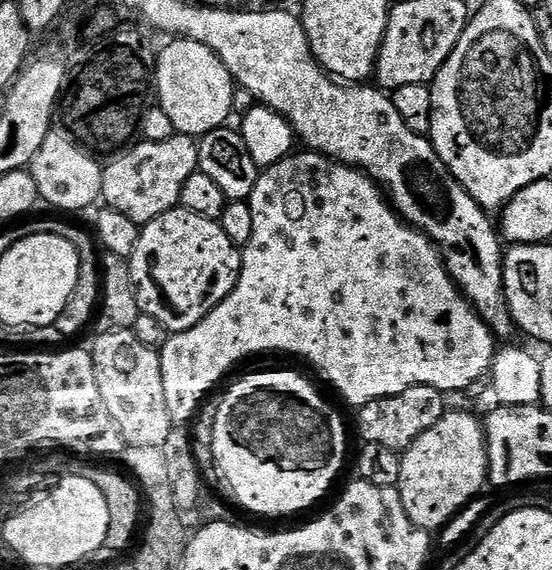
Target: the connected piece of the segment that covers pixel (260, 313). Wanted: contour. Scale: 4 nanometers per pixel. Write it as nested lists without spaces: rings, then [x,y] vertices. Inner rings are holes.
[[[311,150],[298,152],[282,158],[274,166],[263,169],[256,180],[248,200],[250,210],[254,214],[254,234],[250,234],[250,242],[243,245],[240,273],[234,290],[230,290],[228,297],[213,312],[206,314],[206,318],[202,318],[198,326],[185,332],[169,335],[164,347],[159,349],[164,401],[173,425],[187,425],[205,403],[204,395],[239,360],[244,360],[247,356],[256,356],[259,352],[289,352],[292,356],[305,356],[344,395],[345,402],[353,406],[374,402],[378,398],[386,398],[394,394],[402,394],[402,390],[410,390],[410,386],[434,386],[439,392],[445,394],[460,392],[463,388],[478,383],[483,376],[485,379],[492,371],[492,359],[496,357],[498,351],[497,337],[493,336],[487,324],[484,323],[484,319],[464,299],[463,292],[452,281],[448,267],[444,265],[444,257],[441,256],[439,248],[432,243],[432,239],[404,223],[392,211],[392,205],[388,203],[383,191],[360,169],[340,164],[321,152]]]

